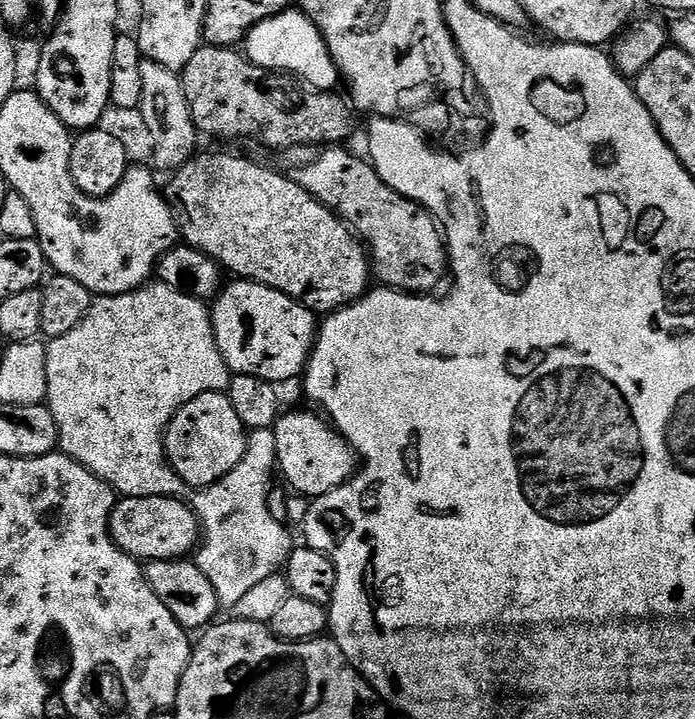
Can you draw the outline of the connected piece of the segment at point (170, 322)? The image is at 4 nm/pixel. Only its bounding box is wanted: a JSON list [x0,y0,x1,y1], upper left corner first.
[46,282,294,610]

